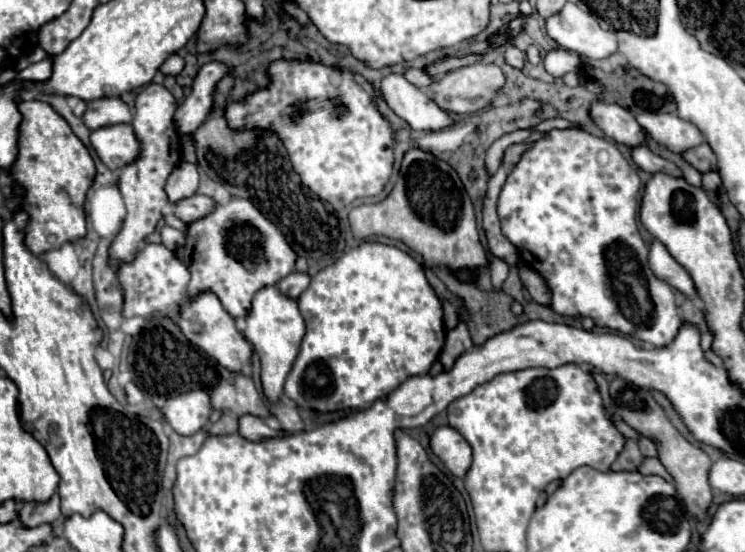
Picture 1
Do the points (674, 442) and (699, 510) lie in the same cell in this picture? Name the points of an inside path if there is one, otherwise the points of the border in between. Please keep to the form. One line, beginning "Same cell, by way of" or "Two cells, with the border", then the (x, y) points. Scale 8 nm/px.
Same cell, by way of (683, 477)

